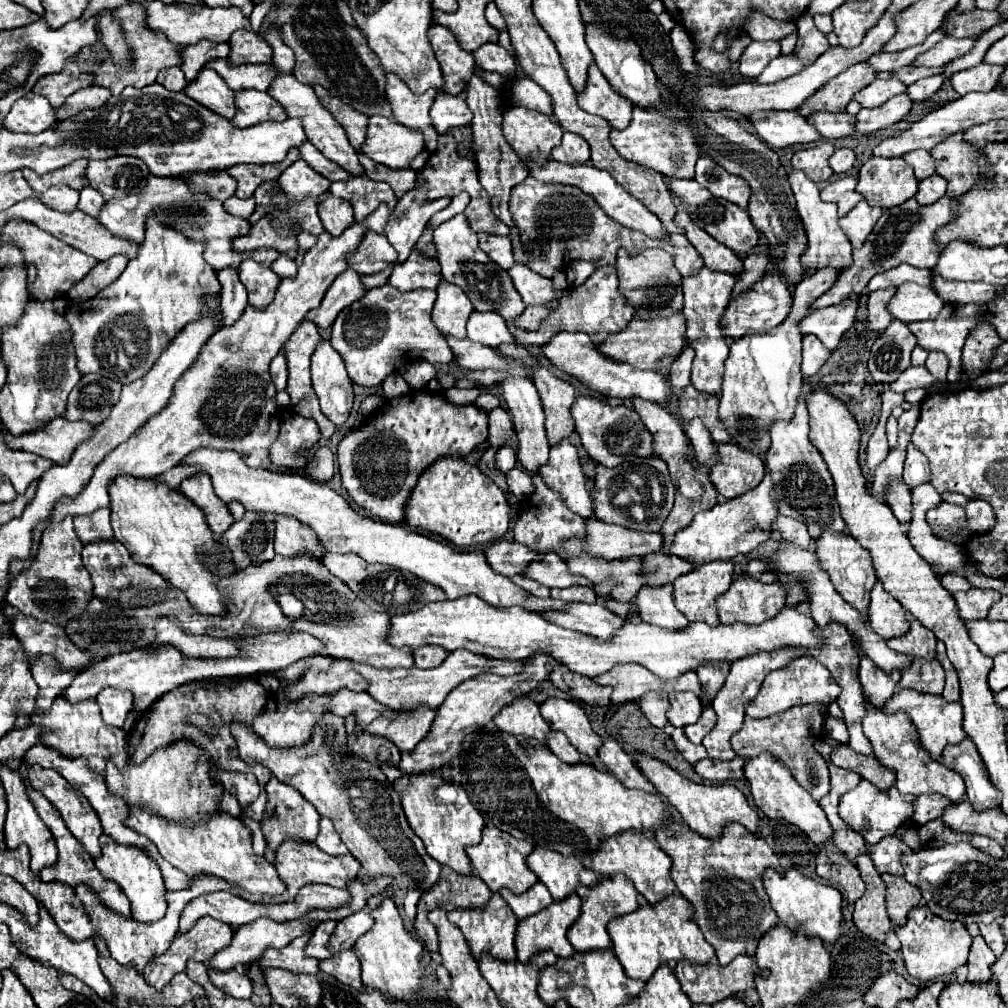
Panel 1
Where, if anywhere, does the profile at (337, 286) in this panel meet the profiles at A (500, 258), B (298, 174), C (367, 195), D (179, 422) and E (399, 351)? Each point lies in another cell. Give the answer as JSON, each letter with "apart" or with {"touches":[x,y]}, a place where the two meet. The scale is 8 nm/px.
{"A":"apart","B":"apart","C":"apart","D":{"touches":[324,293]},"E":{"touches":[347,307]}}

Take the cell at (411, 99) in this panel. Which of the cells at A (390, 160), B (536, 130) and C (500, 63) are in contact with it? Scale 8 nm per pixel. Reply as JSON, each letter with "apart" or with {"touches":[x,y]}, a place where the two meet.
{"A":{"touches":[414,128]},"B":"apart","C":"apart"}

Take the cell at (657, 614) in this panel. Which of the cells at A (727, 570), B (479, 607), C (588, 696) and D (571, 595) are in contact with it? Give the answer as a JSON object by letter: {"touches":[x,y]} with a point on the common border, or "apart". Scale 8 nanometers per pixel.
{"A":{"touches":[677,607]},"B":{"touches":[663,628]},"C":"apart","D":"apart"}

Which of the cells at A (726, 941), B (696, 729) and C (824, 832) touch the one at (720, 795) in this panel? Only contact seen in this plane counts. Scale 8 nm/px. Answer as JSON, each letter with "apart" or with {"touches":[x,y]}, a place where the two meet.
{"A":{"touches":[721,832]},"B":"apart","C":{"touches":[754,807]}}

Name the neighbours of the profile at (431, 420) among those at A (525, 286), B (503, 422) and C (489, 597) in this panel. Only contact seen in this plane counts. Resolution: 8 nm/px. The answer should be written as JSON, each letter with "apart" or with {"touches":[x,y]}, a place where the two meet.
{"A":"apart","B":{"touches":[487,426]},"C":{"touches":[380,519]}}

